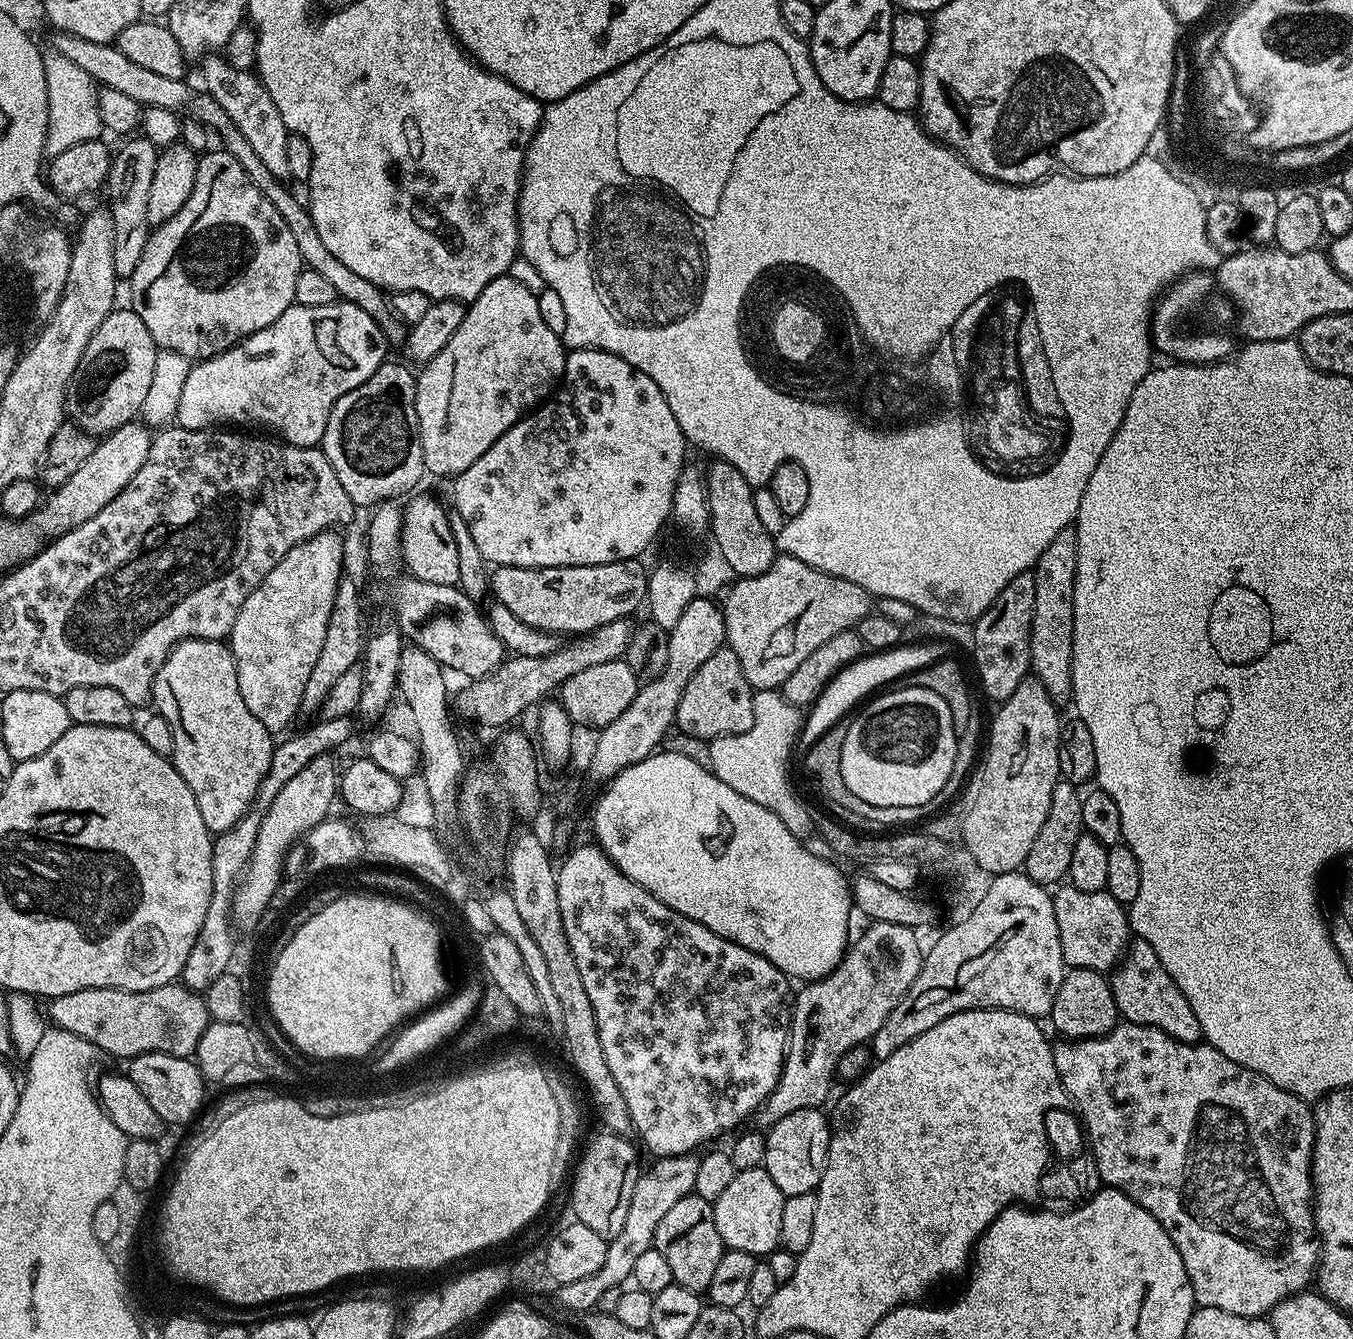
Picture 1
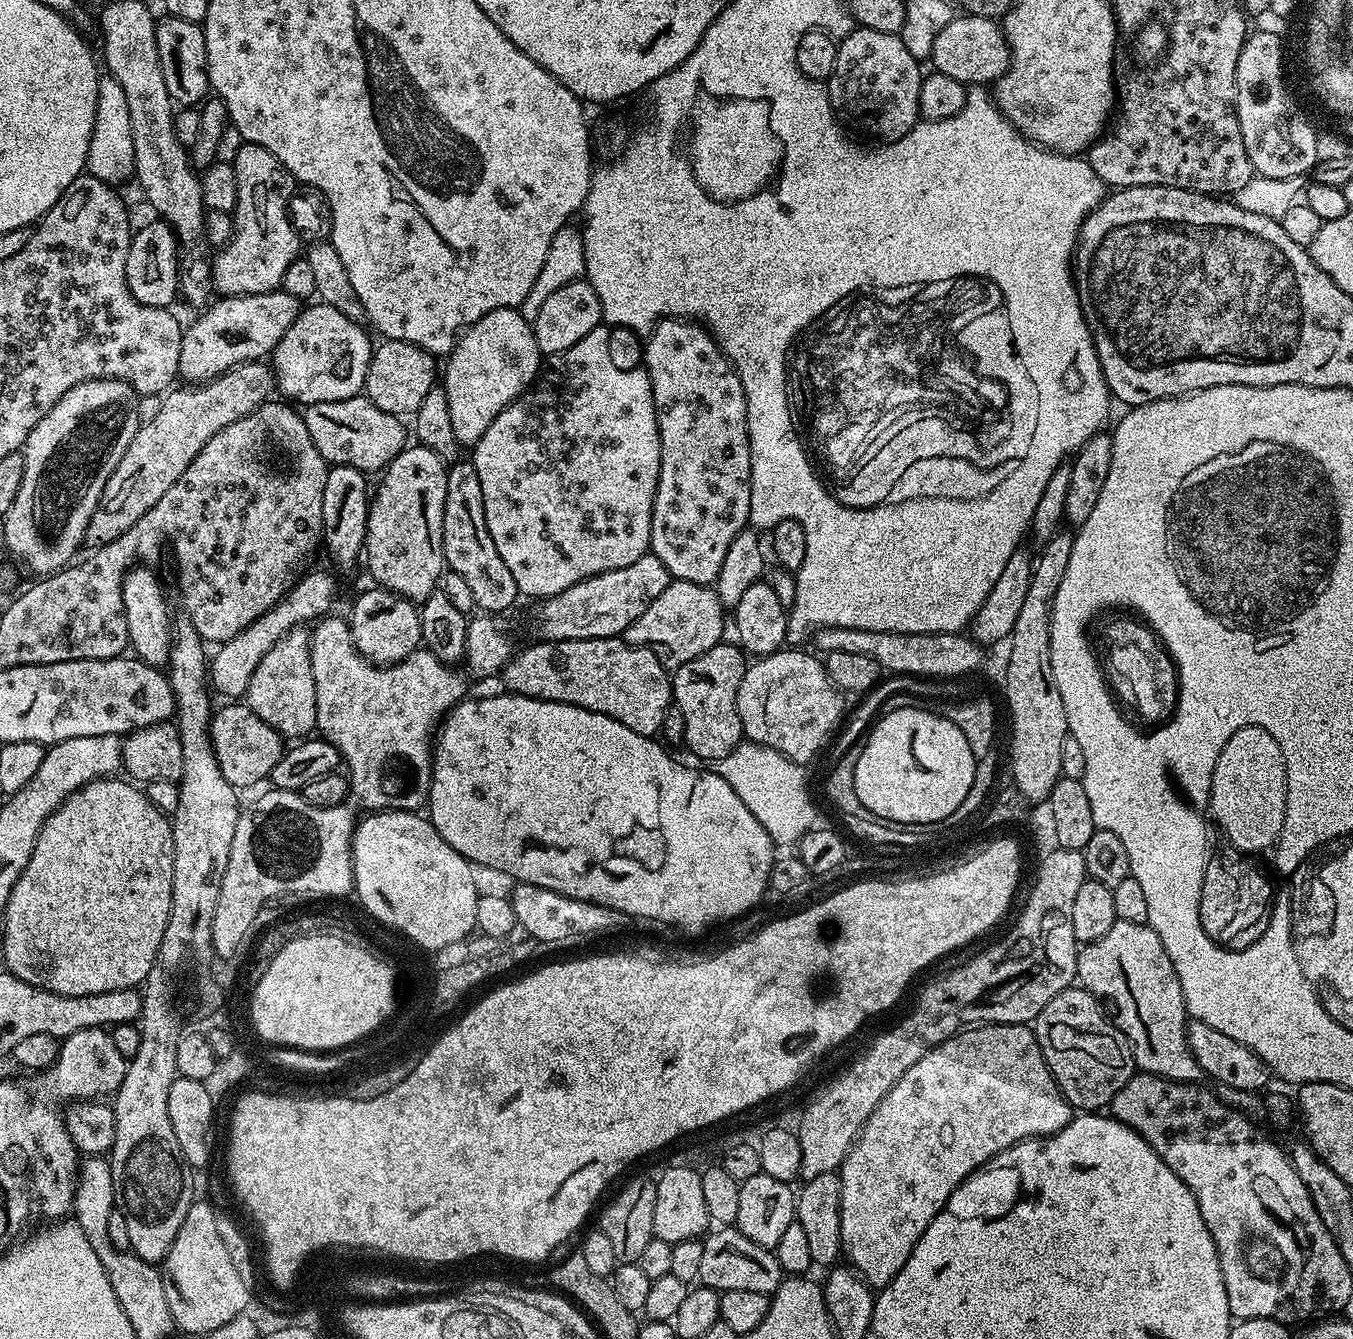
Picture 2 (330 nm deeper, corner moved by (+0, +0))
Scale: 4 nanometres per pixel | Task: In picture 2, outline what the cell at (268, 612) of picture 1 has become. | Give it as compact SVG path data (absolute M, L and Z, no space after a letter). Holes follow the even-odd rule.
M307 627L292 628L265 654L254 670L246 693L248 707L281 737L304 738L316 727L316 683L310 670L310 632Z

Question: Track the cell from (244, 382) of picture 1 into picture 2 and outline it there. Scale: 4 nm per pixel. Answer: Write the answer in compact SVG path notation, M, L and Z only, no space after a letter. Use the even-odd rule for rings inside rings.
M316 302L313 308L305 307L274 349L274 375L279 391L284 391L292 400L301 400L304 406L348 400L357 395L365 387L374 351L373 342L368 341L360 326L326 303Z

